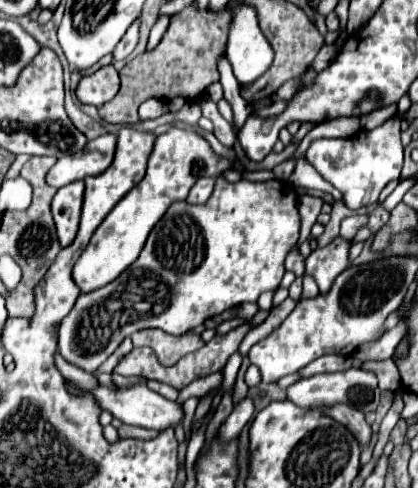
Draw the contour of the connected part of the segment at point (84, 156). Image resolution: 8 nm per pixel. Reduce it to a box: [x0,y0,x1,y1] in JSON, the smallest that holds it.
[46,133,116,189]

